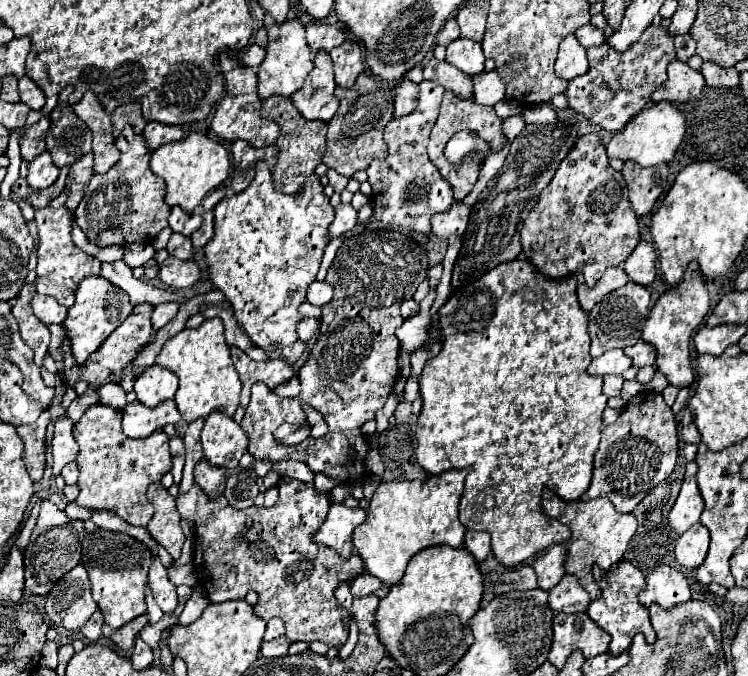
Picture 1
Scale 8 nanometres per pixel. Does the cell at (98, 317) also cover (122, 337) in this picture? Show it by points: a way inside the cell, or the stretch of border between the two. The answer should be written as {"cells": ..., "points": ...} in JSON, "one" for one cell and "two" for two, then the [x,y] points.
{"cells":"two","points":[[88,360],[107,341],[107,338],[109,338],[109,336],[120,326],[120,323],[123,323],[132,314],[134,307]]}

